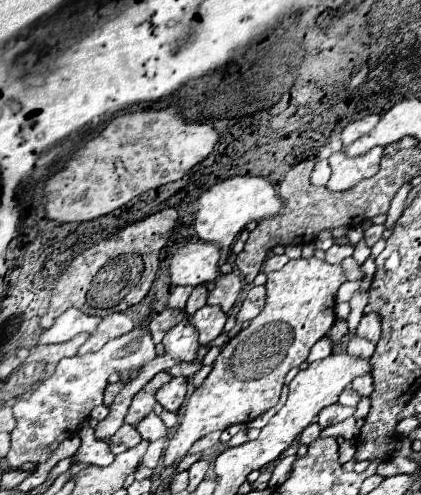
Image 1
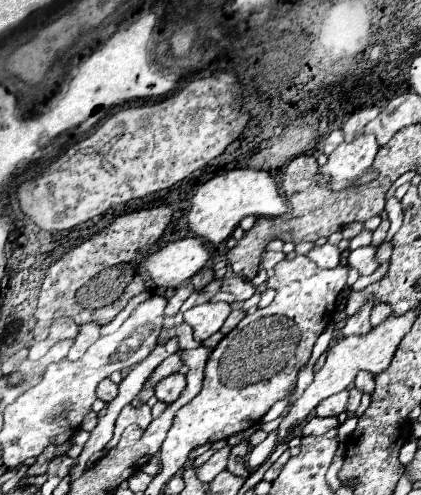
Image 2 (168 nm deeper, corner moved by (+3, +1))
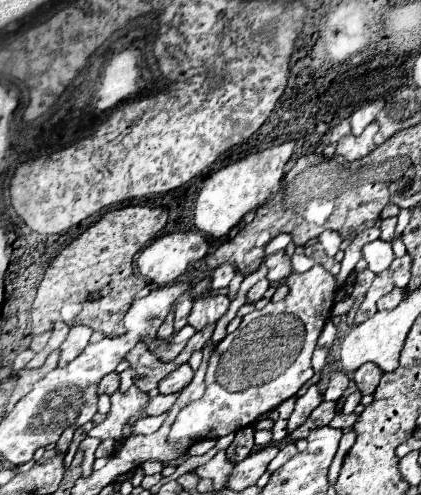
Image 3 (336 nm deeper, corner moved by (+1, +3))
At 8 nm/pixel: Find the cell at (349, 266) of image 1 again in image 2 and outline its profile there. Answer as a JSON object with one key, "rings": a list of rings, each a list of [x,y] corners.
{"rings":[[[370,244],[370,246],[364,246],[364,248],[358,248],[358,250],[350,252],[348,264],[350,264],[352,268],[360,270],[360,274],[370,276],[370,274],[380,266],[374,256],[376,256],[376,246]]]}

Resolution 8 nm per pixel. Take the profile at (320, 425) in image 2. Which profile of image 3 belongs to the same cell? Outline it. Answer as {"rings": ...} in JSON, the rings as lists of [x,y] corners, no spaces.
{"rings":[[[336,414],[334,420],[330,422],[330,426],[344,430],[344,428],[350,428],[356,422],[356,418],[358,418],[356,414]]]}

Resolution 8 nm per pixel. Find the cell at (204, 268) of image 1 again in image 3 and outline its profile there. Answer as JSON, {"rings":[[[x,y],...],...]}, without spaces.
{"rings":[[[172,232],[152,240],[150,246],[144,248],[142,254],[138,256],[136,266],[144,278],[152,280],[158,286],[168,286],[176,282],[192,262],[202,260],[206,254],[208,254],[208,242],[200,232]]]}

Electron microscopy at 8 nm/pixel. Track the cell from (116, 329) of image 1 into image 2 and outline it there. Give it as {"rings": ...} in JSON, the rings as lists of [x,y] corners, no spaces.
{"rings":[[[96,324],[80,326],[80,332],[78,332],[78,336],[76,336],[76,340],[68,352],[68,360],[78,360],[88,350],[88,346],[92,342],[96,342],[98,338],[100,338],[100,326],[96,326]]]}

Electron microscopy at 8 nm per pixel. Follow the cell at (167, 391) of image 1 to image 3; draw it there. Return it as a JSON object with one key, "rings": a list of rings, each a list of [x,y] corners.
{"rings":[[[182,364],[180,368],[176,368],[174,372],[170,372],[164,380],[160,380],[158,384],[158,390],[160,394],[176,394],[180,392],[184,386],[188,386],[188,382],[192,380],[194,372],[188,364]]]}

